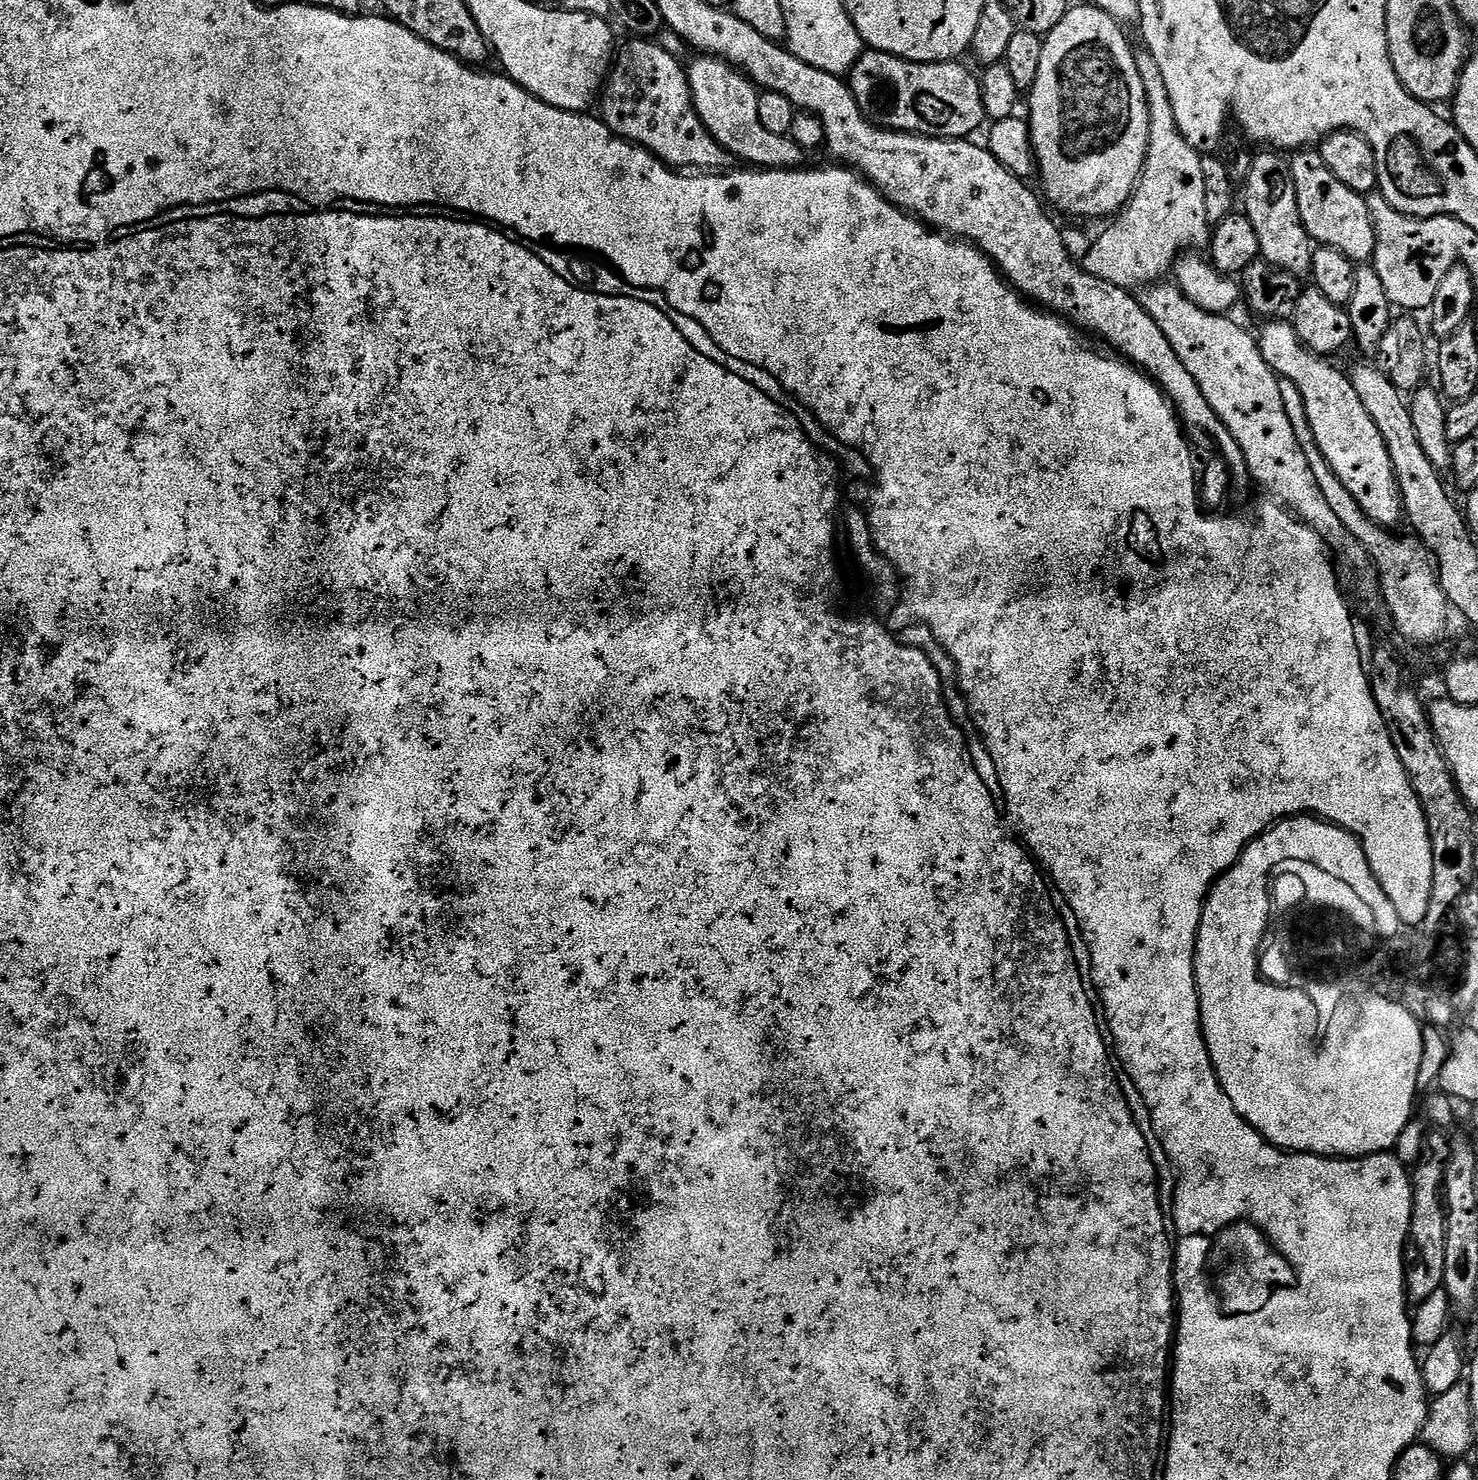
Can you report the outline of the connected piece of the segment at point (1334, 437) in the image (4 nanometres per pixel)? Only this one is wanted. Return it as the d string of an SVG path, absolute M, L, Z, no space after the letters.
M1274 320L1265 325L1258 332L1262 354L1277 376L1290 379L1298 386L1316 442L1334 474L1342 480L1346 490L1356 498L1356 502L1371 519L1383 526L1398 523L1402 520L1401 495L1390 450L1386 450L1382 434L1378 434L1374 418L1366 414L1366 406L1362 406L1349 373L1339 372L1331 364L1331 359L1306 348L1291 323Z

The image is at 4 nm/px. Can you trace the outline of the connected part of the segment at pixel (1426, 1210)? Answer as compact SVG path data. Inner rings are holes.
M1432 1130L1426 1136L1426 1152L1411 1169L1412 1217L1408 1242L1404 1246L1404 1288L1413 1305L1420 1305L1434 1291L1444 1287L1446 1278L1446 1218L1444 1206L1444 1164L1448 1161L1449 1137ZM1436 1131L1436 1132L1432 1132ZM1428 1156L1428 1157L1427 1157Z

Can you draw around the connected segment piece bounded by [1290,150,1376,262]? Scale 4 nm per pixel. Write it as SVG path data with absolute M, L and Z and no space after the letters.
M1300 150L1291 157L1294 190L1298 194L1298 214L1317 245L1342 250L1346 258L1354 262L1371 261L1376 249L1376 231L1368 201L1363 195L1343 182L1338 182L1334 174L1322 162L1319 151Z

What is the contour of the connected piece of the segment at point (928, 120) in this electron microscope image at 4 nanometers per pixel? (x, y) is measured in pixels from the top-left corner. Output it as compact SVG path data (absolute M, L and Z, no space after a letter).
M865 50L848 73L846 83L852 89L858 106L873 124L891 128L894 132L915 132L918 136L958 140L971 137L971 132L978 131L980 123L986 120L977 73L967 72L962 65L950 60L943 60L940 64L910 62L894 54Z

